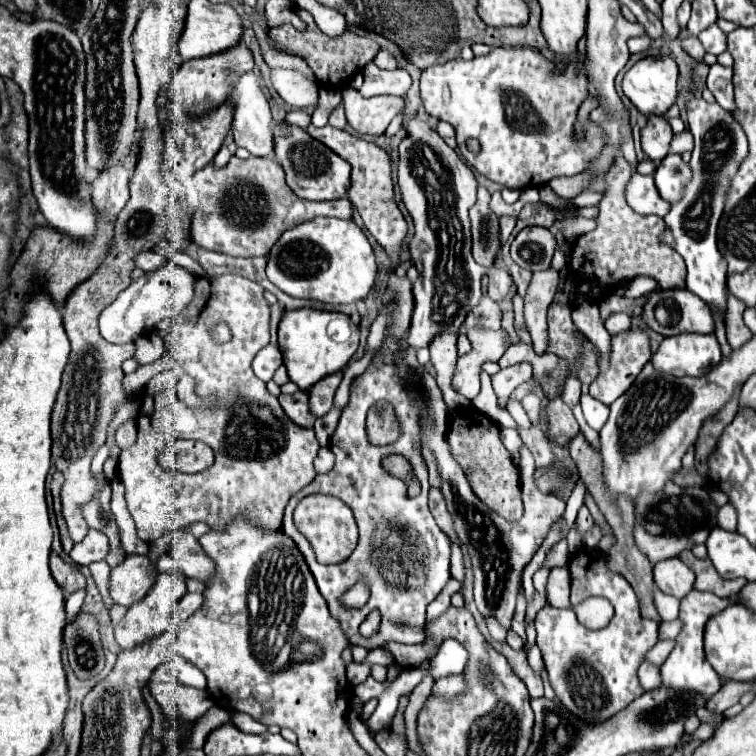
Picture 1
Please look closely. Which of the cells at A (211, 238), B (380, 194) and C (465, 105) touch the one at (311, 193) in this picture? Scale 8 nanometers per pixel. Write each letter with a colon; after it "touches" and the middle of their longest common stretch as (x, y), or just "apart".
A: touches (296, 193)
B: touches (335, 153)
C: apart

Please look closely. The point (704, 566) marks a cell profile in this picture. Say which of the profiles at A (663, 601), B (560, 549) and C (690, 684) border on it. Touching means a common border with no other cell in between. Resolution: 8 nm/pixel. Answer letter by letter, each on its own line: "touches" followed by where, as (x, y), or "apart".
A: apart
B: apart
C: touches (713, 593)

